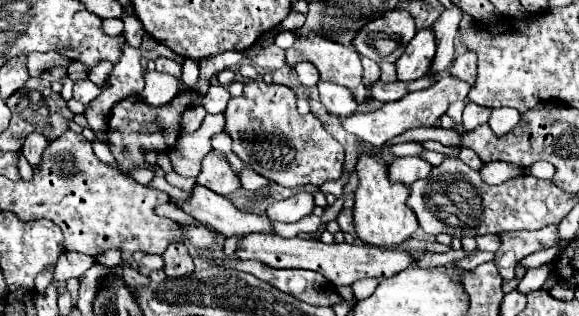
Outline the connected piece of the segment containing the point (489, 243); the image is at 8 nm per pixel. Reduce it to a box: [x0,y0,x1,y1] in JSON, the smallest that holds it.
[477,234,501,252]

